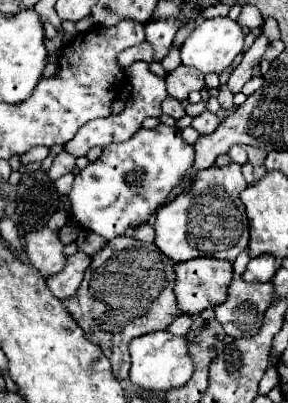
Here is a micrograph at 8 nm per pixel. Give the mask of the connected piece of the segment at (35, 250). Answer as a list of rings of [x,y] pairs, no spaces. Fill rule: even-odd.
[[[44,226],[40,230],[28,232],[24,240],[26,240],[26,252],[28,252],[32,266],[44,278],[58,274],[66,266],[68,256],[64,254],[64,244],[58,238],[58,232]]]

